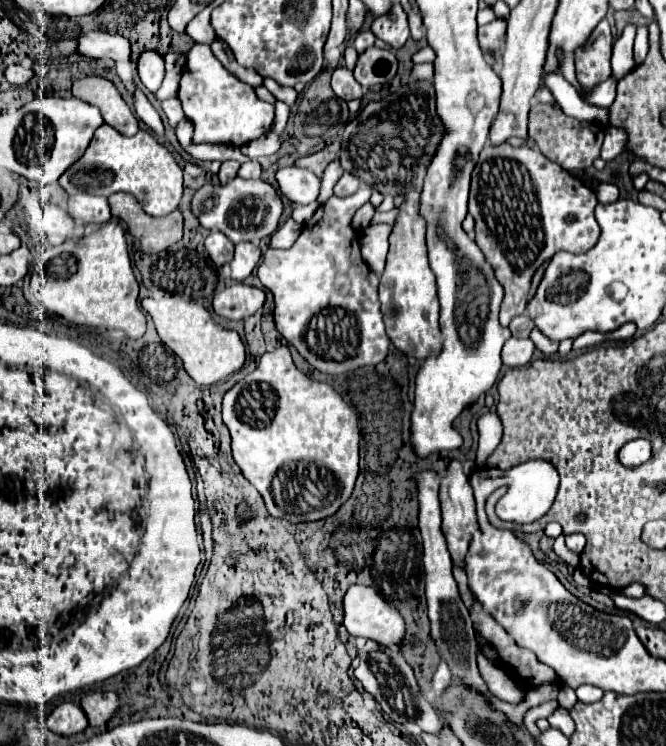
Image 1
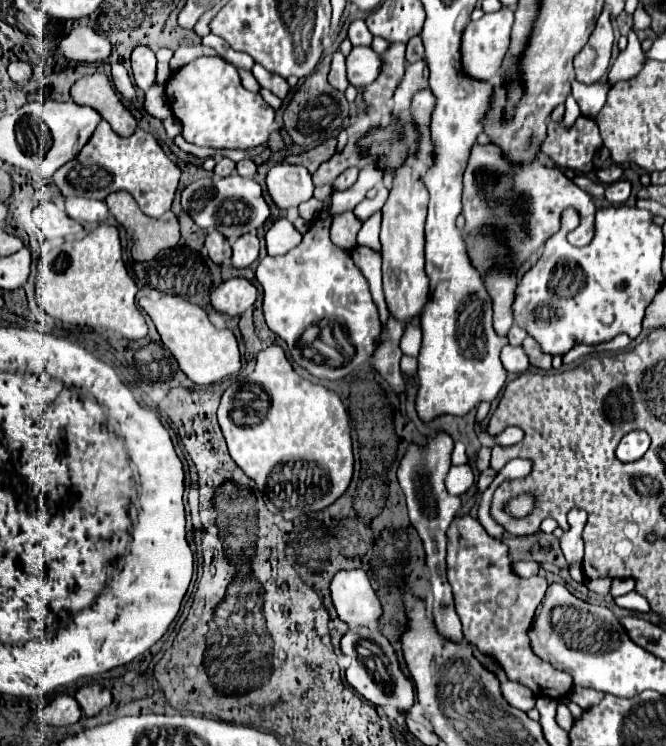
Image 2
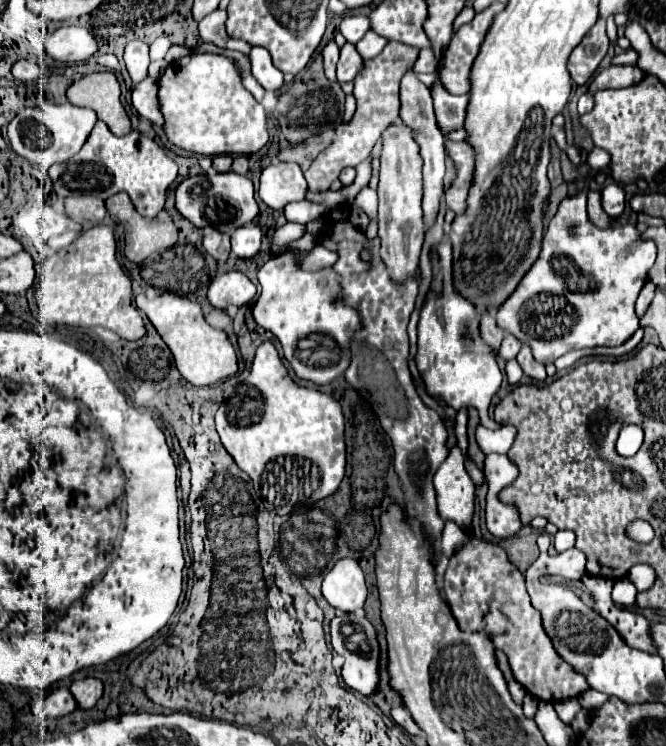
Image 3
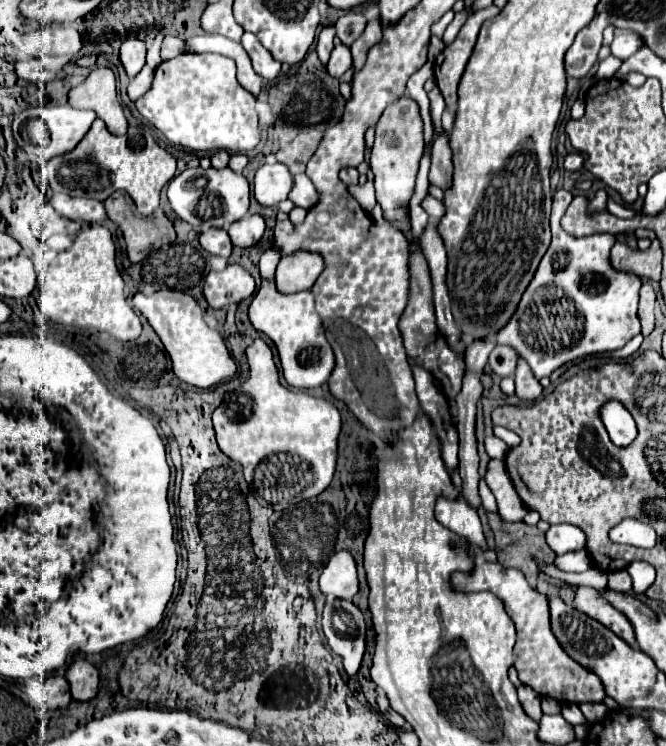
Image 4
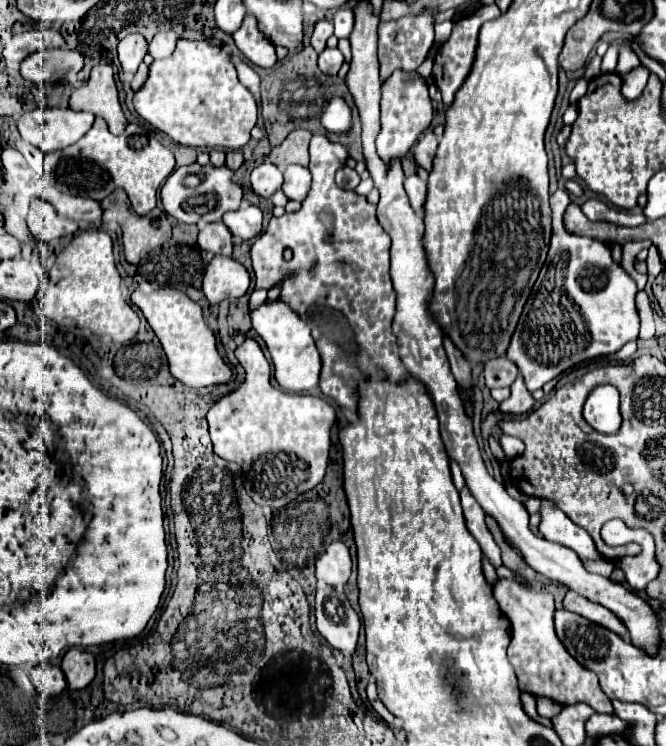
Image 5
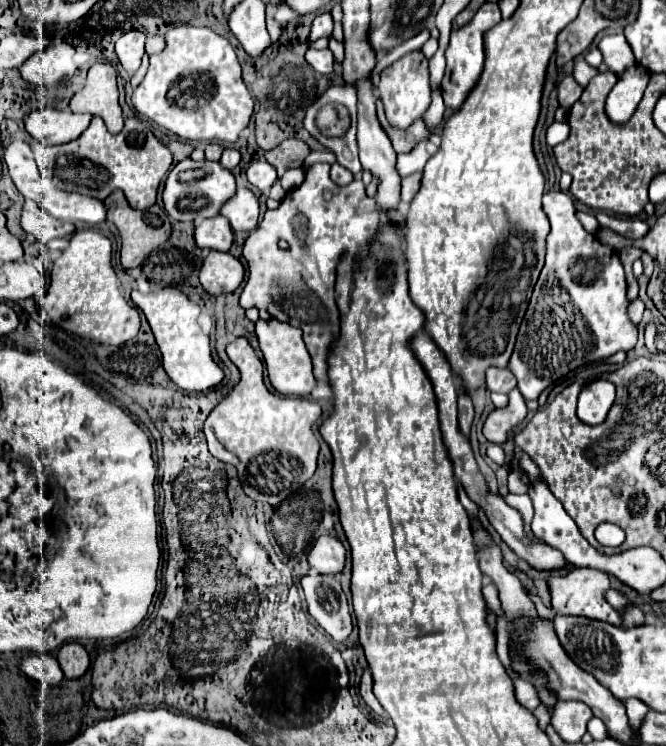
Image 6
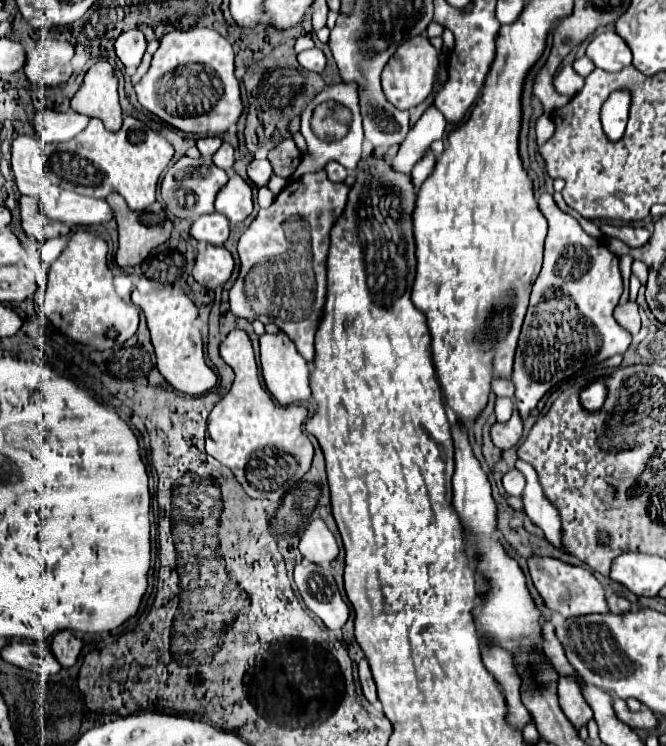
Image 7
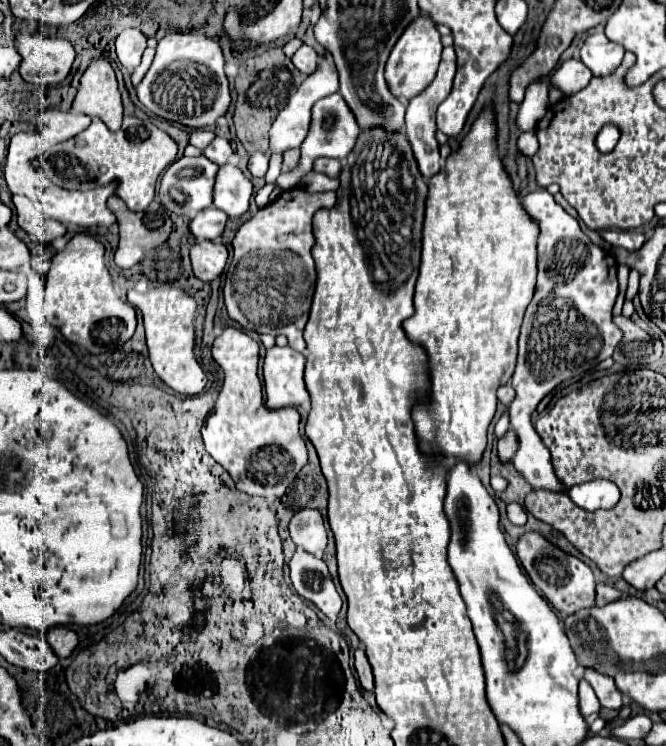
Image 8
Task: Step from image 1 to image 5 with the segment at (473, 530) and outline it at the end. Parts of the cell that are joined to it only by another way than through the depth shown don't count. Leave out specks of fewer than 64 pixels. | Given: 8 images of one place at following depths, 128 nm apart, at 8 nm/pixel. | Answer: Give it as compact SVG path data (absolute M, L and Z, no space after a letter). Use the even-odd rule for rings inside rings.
M498 578L492 588L502 612L512 622L508 658L516 670L520 690L532 692L534 696L546 696L562 706L586 702L600 714L612 714L614 708L610 704L610 698L602 692L598 676L578 664L578 660L566 652L554 632L554 596L550 592L536 592L508 578Z

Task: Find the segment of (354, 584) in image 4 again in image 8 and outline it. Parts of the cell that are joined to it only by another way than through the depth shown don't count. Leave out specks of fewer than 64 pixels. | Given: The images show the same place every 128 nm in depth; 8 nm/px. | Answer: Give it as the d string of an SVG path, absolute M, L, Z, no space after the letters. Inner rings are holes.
M300 510L292 516L290 522L290 538L302 550L322 558L328 546L328 534L324 528L324 520L318 510Z

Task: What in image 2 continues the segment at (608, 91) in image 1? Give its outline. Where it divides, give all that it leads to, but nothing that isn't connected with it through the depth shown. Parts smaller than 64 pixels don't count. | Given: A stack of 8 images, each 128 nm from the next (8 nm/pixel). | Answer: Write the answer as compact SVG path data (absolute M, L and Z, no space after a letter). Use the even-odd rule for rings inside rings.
M572 80L572 96L576 98L582 114L588 118L596 118L596 114L602 110L602 106L606 104L608 90L608 82L602 82L600 90L600 84L582 84L578 80Z

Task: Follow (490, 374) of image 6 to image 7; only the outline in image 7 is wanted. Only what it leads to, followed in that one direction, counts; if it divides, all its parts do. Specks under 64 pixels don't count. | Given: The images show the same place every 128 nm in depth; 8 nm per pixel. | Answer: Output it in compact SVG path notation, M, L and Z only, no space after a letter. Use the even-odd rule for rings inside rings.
M494 378L492 380L492 392L496 396L508 396L512 398L514 396L514 384L510 378Z

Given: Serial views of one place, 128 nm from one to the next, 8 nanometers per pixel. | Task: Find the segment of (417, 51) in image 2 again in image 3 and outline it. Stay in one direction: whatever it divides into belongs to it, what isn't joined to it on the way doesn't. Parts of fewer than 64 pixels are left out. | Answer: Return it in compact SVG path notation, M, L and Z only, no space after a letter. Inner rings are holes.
M408 70L402 78L400 84L400 118L402 122L412 130L416 144L420 146L420 156L422 156L422 174L424 174L424 200L422 200L422 208L424 208L424 222L426 226L432 226L436 222L434 218L434 210L438 210L440 200L442 200L442 178L444 178L444 138L440 134L440 128L436 124L436 114L434 114L434 106L432 106L432 96L430 96L430 88L426 84L422 84L416 74L412 70Z

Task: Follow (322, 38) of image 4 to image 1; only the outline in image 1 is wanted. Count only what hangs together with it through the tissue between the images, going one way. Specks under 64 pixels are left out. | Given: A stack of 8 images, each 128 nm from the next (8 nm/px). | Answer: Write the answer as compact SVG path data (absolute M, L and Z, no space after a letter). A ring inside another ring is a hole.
M338 66L332 74L332 90L338 98L350 102L350 100L362 100L364 90L362 86L354 80L352 72L346 66Z

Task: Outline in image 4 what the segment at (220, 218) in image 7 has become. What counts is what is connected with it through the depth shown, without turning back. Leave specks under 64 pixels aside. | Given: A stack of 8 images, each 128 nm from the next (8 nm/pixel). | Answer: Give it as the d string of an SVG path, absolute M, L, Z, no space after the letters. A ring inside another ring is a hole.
M206 228L200 234L200 246L216 256L224 256L228 258L232 254L232 242L226 230L222 228Z

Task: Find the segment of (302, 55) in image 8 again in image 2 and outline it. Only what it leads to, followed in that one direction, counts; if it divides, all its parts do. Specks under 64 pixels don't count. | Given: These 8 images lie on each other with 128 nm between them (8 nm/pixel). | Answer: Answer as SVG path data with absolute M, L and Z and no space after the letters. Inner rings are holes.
M354 46L346 58L348 82L356 88L372 84L382 72L382 56L376 54L370 46Z

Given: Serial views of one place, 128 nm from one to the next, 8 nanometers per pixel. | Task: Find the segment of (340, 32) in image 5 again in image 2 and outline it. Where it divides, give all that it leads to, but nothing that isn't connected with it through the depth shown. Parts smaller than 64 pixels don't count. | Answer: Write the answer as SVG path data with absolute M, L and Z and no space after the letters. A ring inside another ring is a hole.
M354 20L350 24L350 30L348 30L348 40L358 46L358 44L372 44L372 34L370 30L366 28L364 20Z

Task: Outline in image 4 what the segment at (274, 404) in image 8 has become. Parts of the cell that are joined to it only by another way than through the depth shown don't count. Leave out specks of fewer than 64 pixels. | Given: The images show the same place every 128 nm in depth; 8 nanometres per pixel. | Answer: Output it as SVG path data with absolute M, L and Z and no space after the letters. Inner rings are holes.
M262 280L258 294L250 304L250 322L258 332L264 332L278 348L284 378L294 388L316 388L324 384L334 370L334 350L326 340L322 316L318 314L314 294L310 290L296 294L282 294L276 290L276 282Z

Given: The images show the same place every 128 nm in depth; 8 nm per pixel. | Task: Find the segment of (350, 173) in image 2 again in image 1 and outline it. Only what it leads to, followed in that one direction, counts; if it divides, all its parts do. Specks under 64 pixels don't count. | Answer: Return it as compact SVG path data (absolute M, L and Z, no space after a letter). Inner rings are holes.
M344 172L344 174L340 176L340 180L336 182L336 186L334 186L334 196L340 196L340 198L352 196L358 188L360 188L358 178L354 178L352 174L346 174L346 172Z

